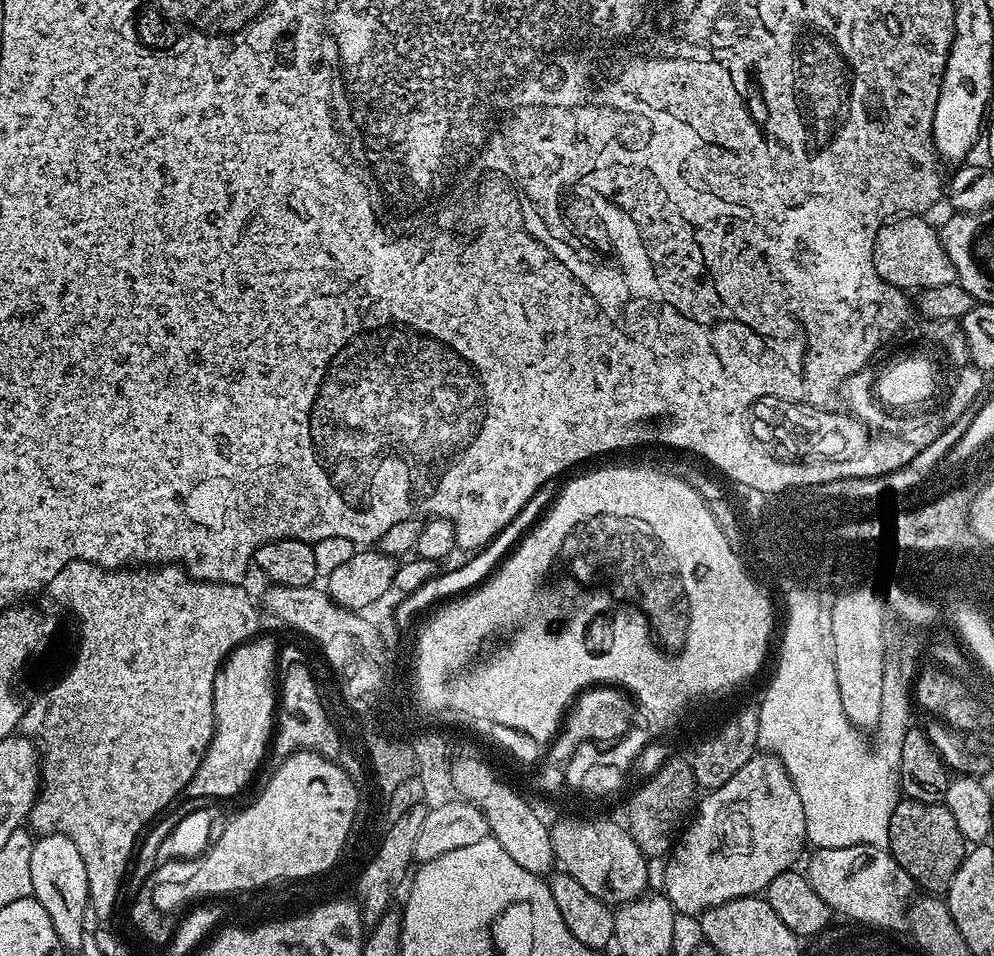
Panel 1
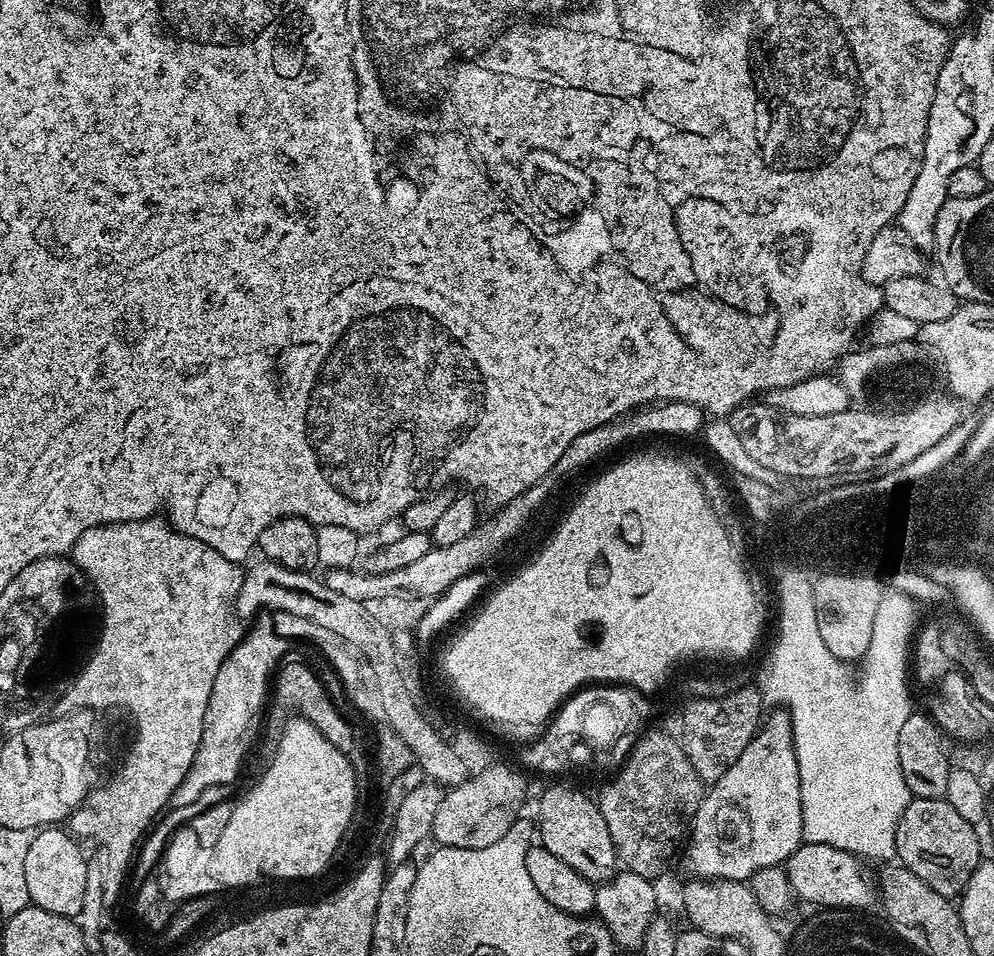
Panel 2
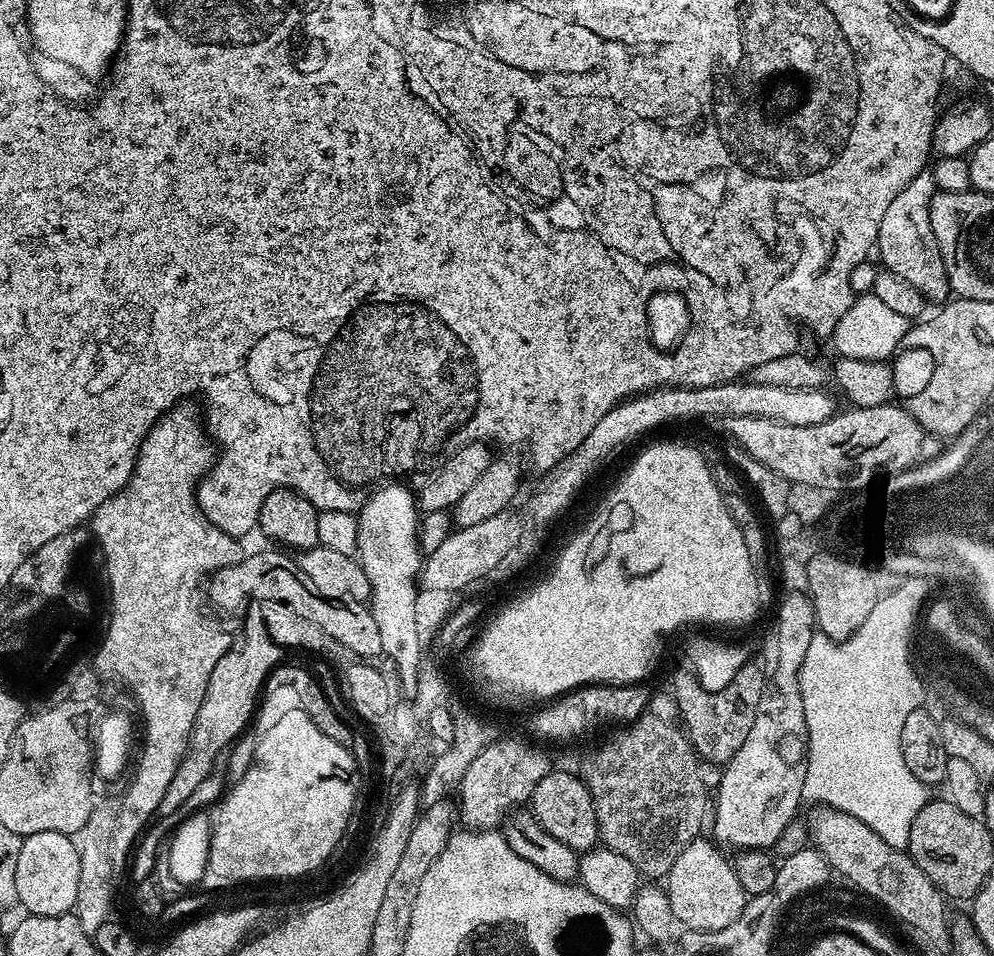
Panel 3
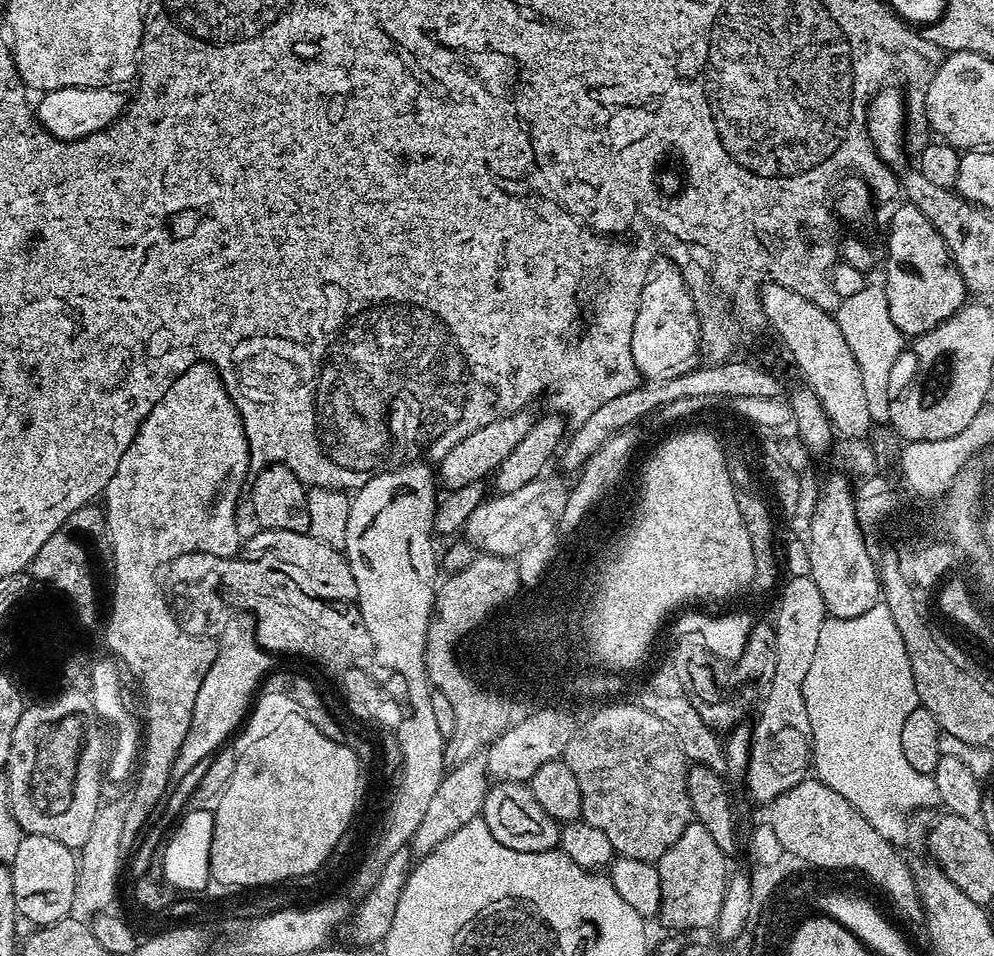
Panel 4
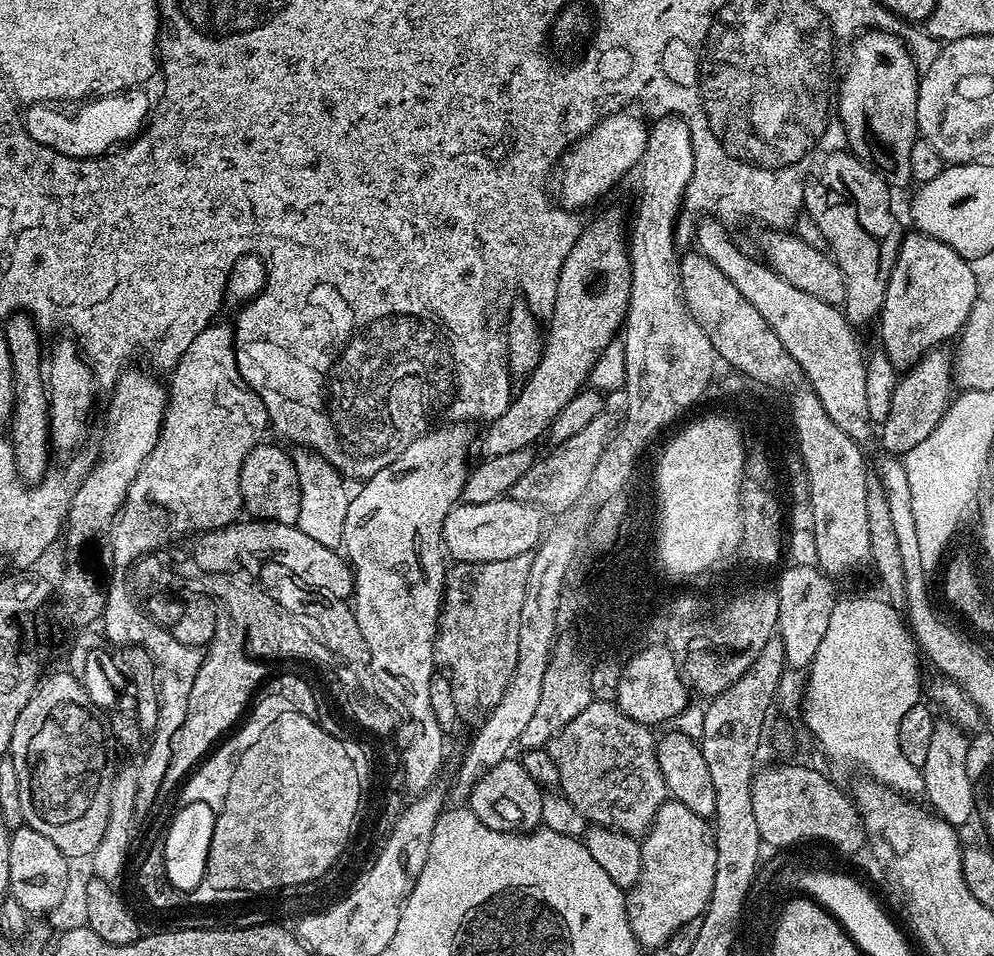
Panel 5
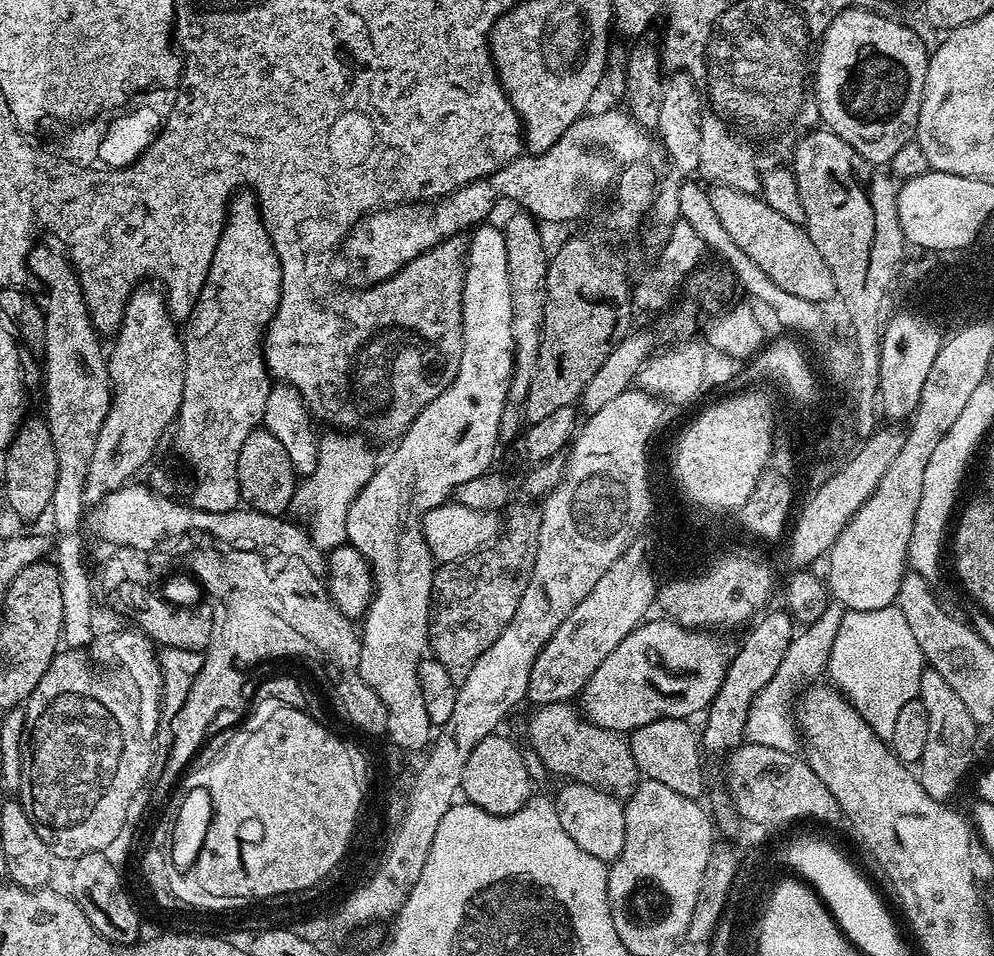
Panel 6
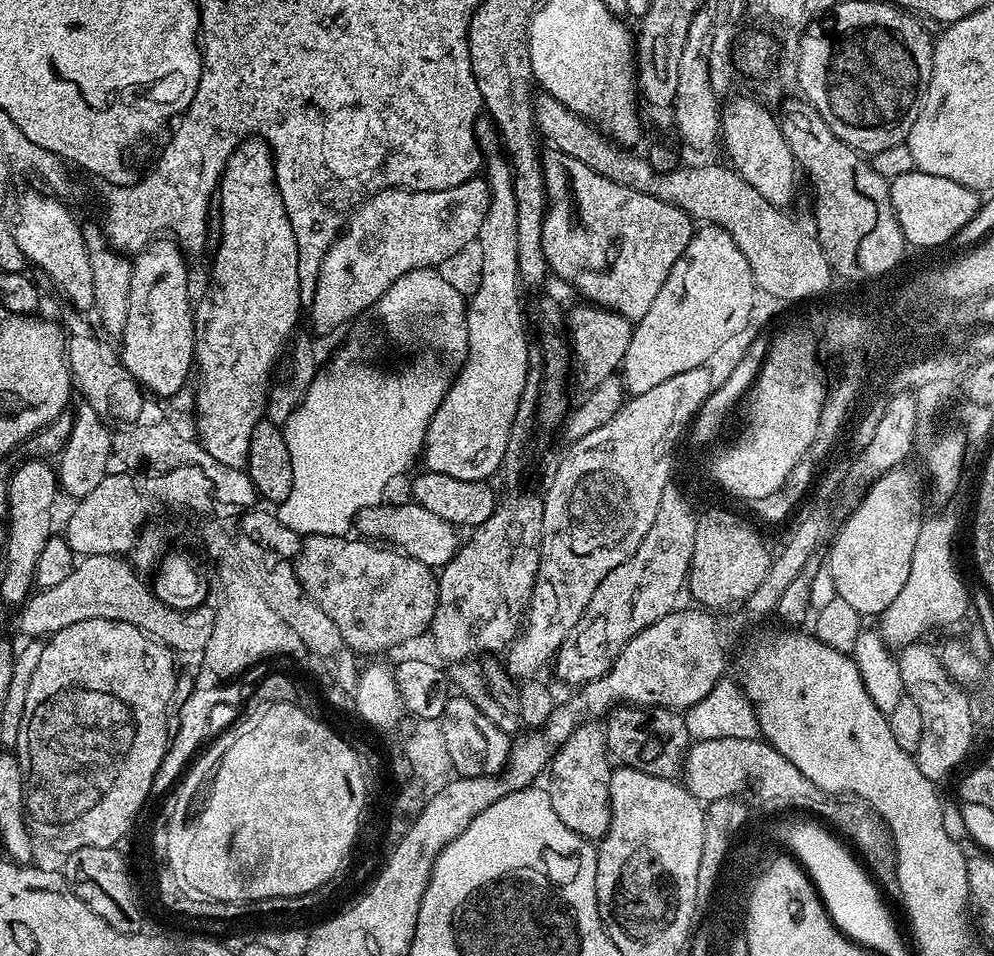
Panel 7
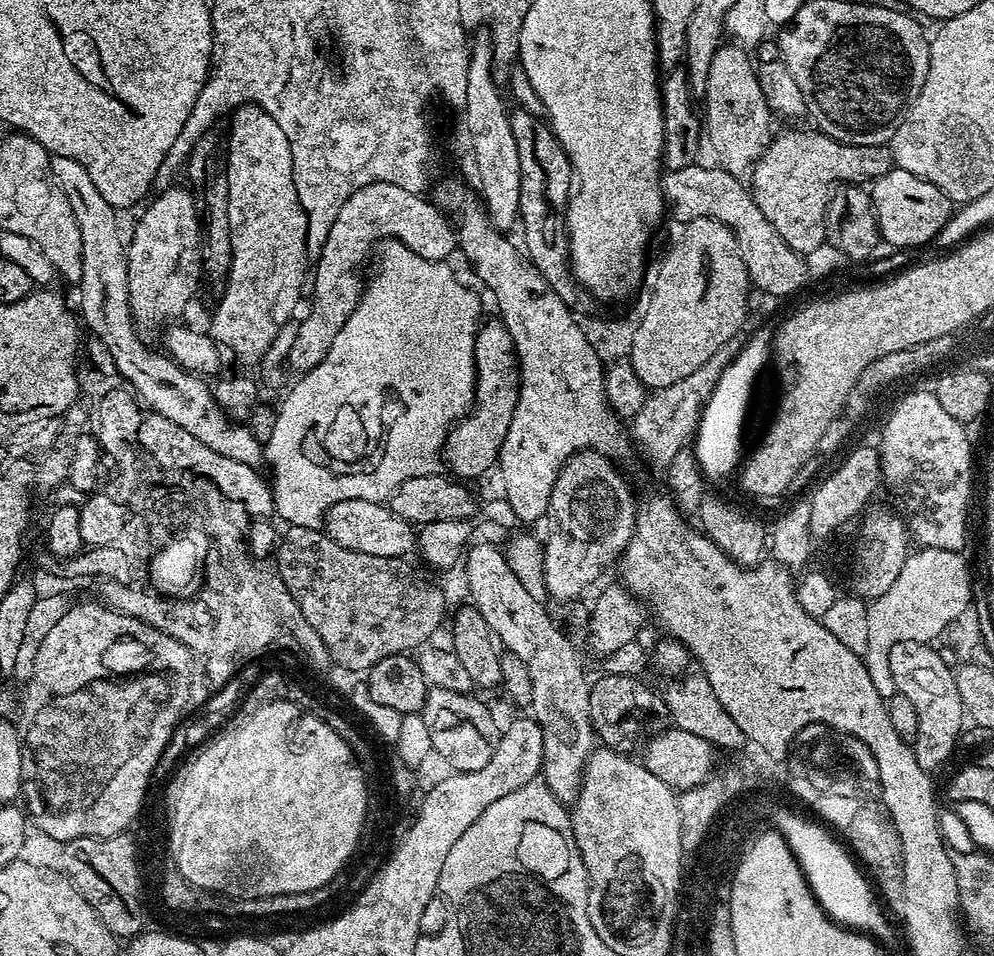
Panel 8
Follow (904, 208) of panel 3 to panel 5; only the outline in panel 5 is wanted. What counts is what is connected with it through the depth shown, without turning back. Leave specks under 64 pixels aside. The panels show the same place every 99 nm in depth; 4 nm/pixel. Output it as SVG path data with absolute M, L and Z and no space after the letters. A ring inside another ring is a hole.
M912 230L903 237L886 286L884 305L878 315L880 340L884 343L882 352L888 356L895 369L913 368L929 351L947 345L951 336L952 339L959 337L974 306L978 287L976 272L972 268L975 267L950 246L946 246L946 242L938 242L938 238L930 238L925 232Z

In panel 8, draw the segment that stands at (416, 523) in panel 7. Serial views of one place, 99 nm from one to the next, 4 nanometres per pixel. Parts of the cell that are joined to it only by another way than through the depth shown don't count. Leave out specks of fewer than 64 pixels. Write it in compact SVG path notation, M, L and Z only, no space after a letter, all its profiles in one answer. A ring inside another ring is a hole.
M343 500L330 506L324 513L323 531L330 539L350 550L385 558L407 557L408 551L418 544L418 532L412 524L391 511L387 503L366 502L365 500Z

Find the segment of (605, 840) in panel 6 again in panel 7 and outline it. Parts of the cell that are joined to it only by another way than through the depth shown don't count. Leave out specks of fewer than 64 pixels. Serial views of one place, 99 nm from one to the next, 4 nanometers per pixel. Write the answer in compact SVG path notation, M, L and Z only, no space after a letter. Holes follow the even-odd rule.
M585 722L576 728L556 749L556 755L550 761L546 787L554 814L558 814L574 834L589 842L603 840L612 821L612 795L608 789L612 785L612 770L604 729L596 722Z

